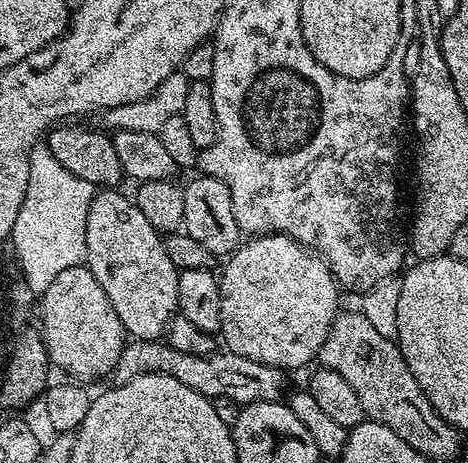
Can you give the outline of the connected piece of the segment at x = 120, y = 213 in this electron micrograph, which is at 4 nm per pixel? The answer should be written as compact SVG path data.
M100 189L93 194L90 213L86 213L85 253L88 270L94 273L102 289L106 289L106 297L110 297L110 305L114 305L114 313L118 313L118 321L122 321L125 332L132 339L159 340L178 311L180 272L166 253L161 232L146 221L146 213L142 213L135 201L129 196L127 199L120 189Z

